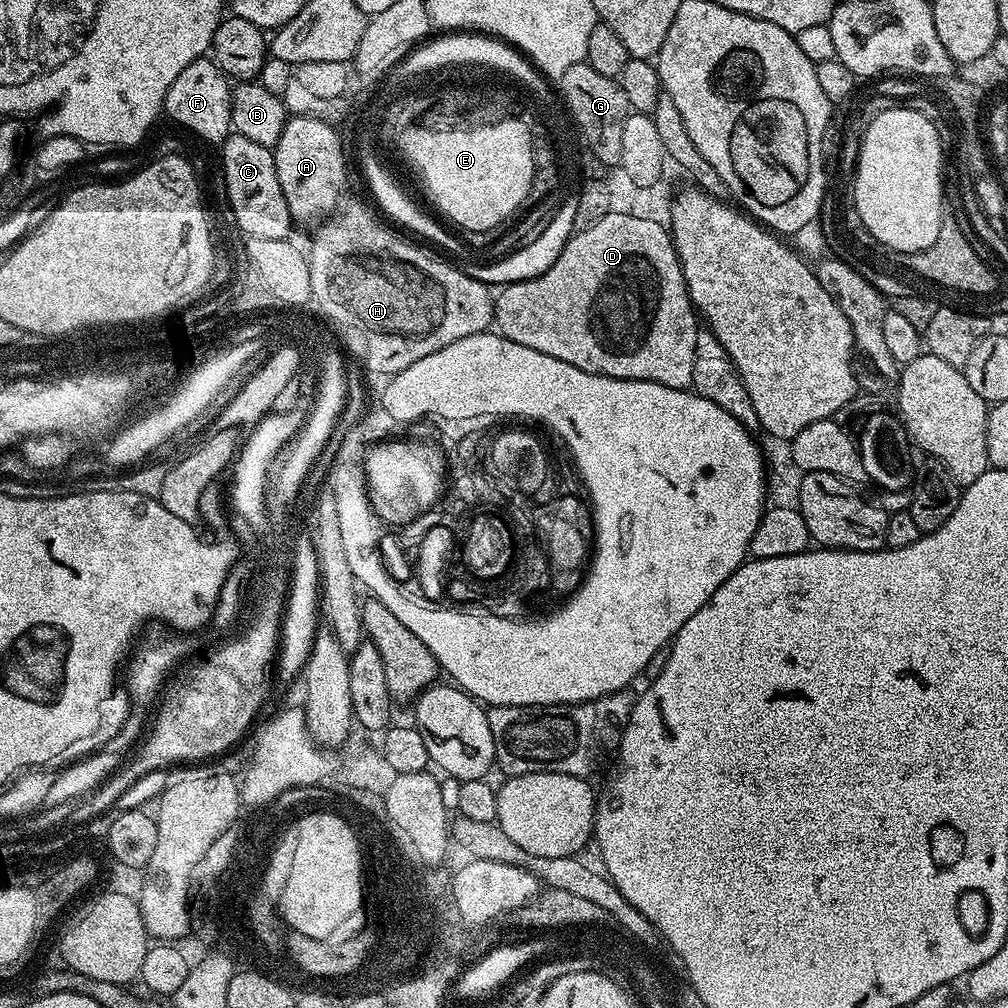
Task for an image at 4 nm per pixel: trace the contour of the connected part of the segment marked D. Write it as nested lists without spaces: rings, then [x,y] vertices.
[[[611,210],[600,221],[594,222],[589,229],[575,233],[566,242],[562,254],[558,254],[558,262],[550,266],[542,274],[529,280],[519,280],[513,284],[503,285],[495,293],[492,306],[495,331],[510,338],[510,342],[518,342],[518,346],[530,346],[530,350],[538,350],[538,354],[550,354],[550,358],[559,358],[562,362],[570,362],[570,366],[578,366],[578,370],[586,370],[595,376],[609,376],[619,380],[645,380],[658,382],[671,388],[692,388],[694,378],[694,346],[698,342],[701,329],[698,324],[698,313],[688,296],[688,287],[684,281],[684,271],[676,253],[676,244],[672,240],[671,231],[664,228],[656,220],[648,216],[631,216],[628,212]]]

